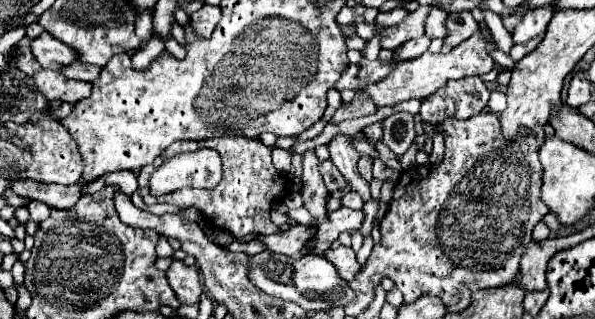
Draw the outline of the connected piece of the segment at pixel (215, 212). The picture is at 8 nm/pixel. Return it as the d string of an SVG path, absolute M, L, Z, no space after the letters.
M233 135L233 137L215 137L215 139L207 139L207 141L181 141L181 143L171 145L171 149L167 149L167 153L171 153L171 157L175 157L185 151L197 151L201 147L217 149L223 159L223 179L215 189L179 189L175 193L155 197L155 195L151 195L149 179L151 179L155 167L159 167L159 165L153 163L153 165L143 167L137 177L139 193L141 193L143 201L147 205L173 203L177 207L195 207L201 213L205 213L203 217L211 225L215 225L223 231L229 231L235 239L243 239L249 233L259 233L259 235L281 233L281 229L271 221L269 213L271 213L271 207L275 201L285 199L285 195L289 193L291 181L287 175L283 175L275 169L273 161L271 161L273 149L263 145L259 137L249 139L243 135Z

